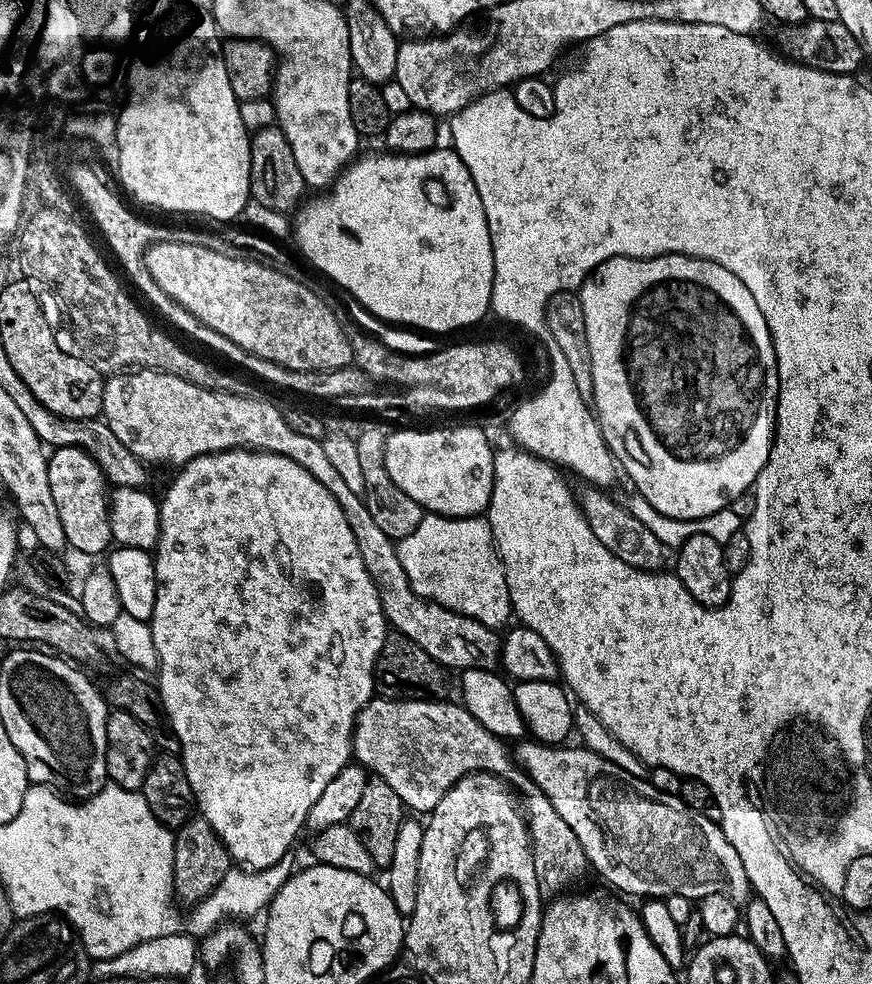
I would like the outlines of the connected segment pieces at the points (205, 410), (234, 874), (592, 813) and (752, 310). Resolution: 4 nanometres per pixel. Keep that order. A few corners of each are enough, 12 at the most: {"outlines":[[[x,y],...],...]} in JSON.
{"outlines":[[[141,368],[102,419],[145,465],[282,454],[338,498],[397,633],[445,669],[497,667],[497,629],[420,596],[361,493],[255,395]],[[288,849],[264,869],[231,866],[189,912],[200,938],[226,918],[263,913],[296,865]],[[588,748],[514,755],[617,893],[748,879],[715,819]],[[610,258],[578,289],[600,433],[654,510],[766,466],[780,385],[718,262]]]}

